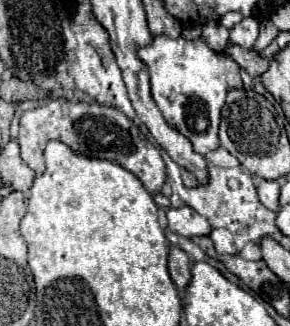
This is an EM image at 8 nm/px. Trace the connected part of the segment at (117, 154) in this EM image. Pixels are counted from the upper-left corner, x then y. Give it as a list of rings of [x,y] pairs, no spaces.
[[[66,99],[50,101],[32,111],[24,111],[20,117],[20,135],[18,145],[26,165],[36,169],[36,173],[44,171],[44,145],[50,139],[60,139],[72,149],[88,157],[100,157],[120,163],[124,169],[132,171],[150,193],[158,193],[166,179],[166,165],[162,161],[160,151],[140,133],[140,129],[124,117],[118,109],[106,105],[88,105],[88,103],[70,103]]]

